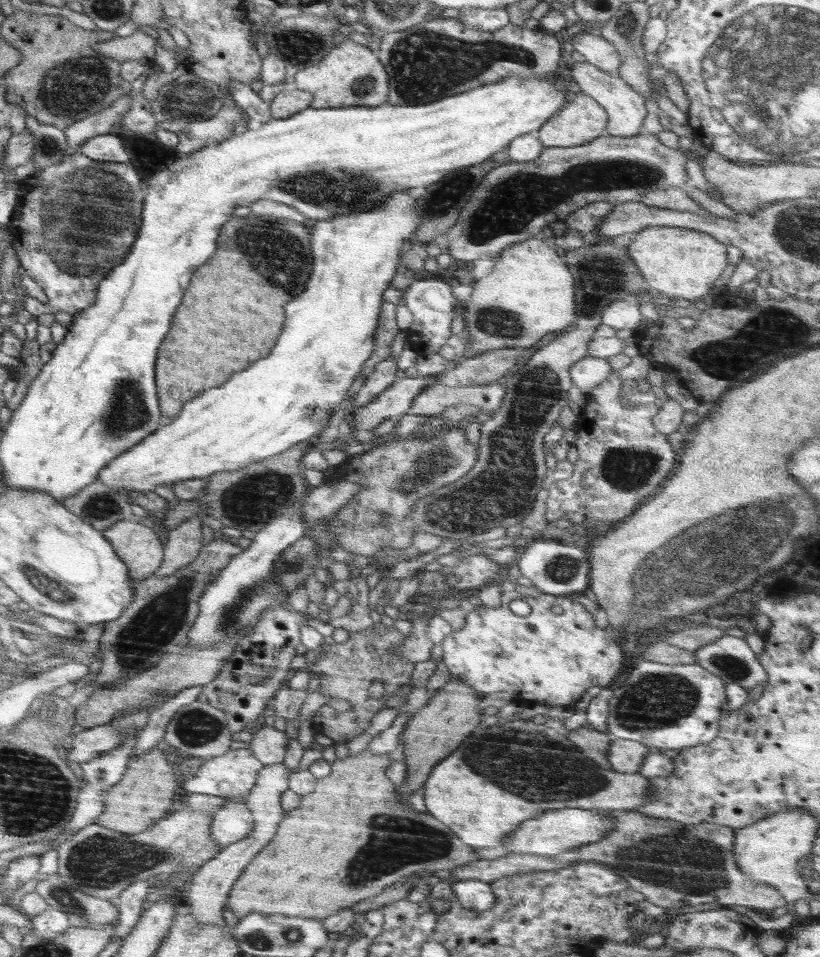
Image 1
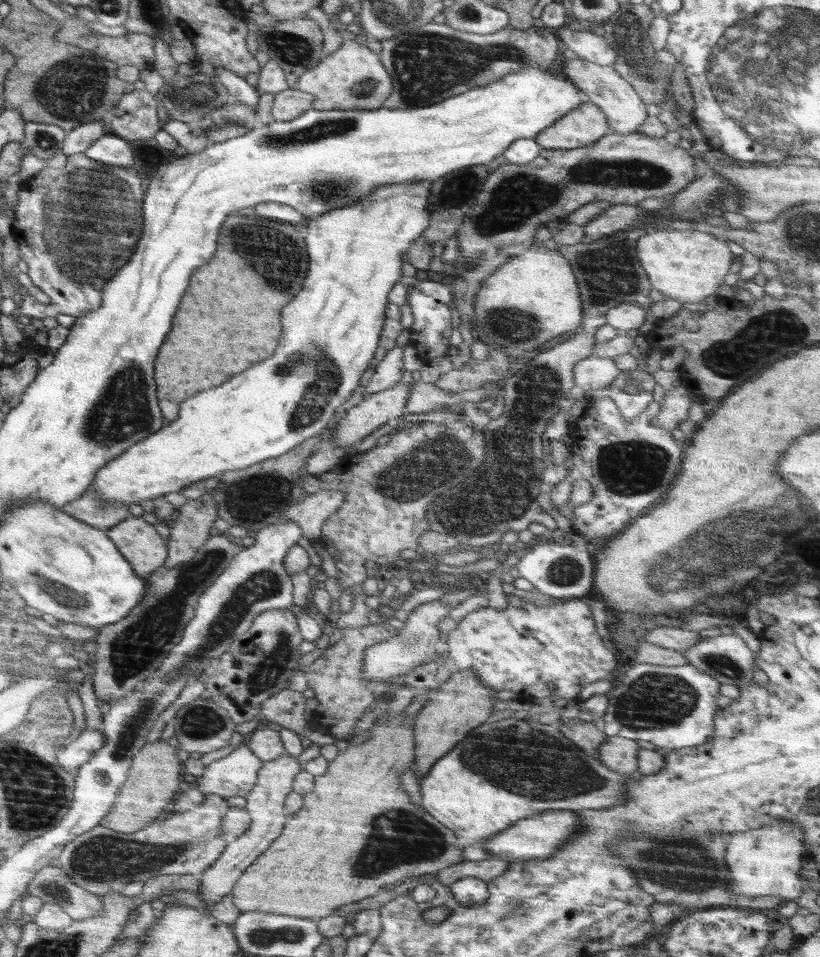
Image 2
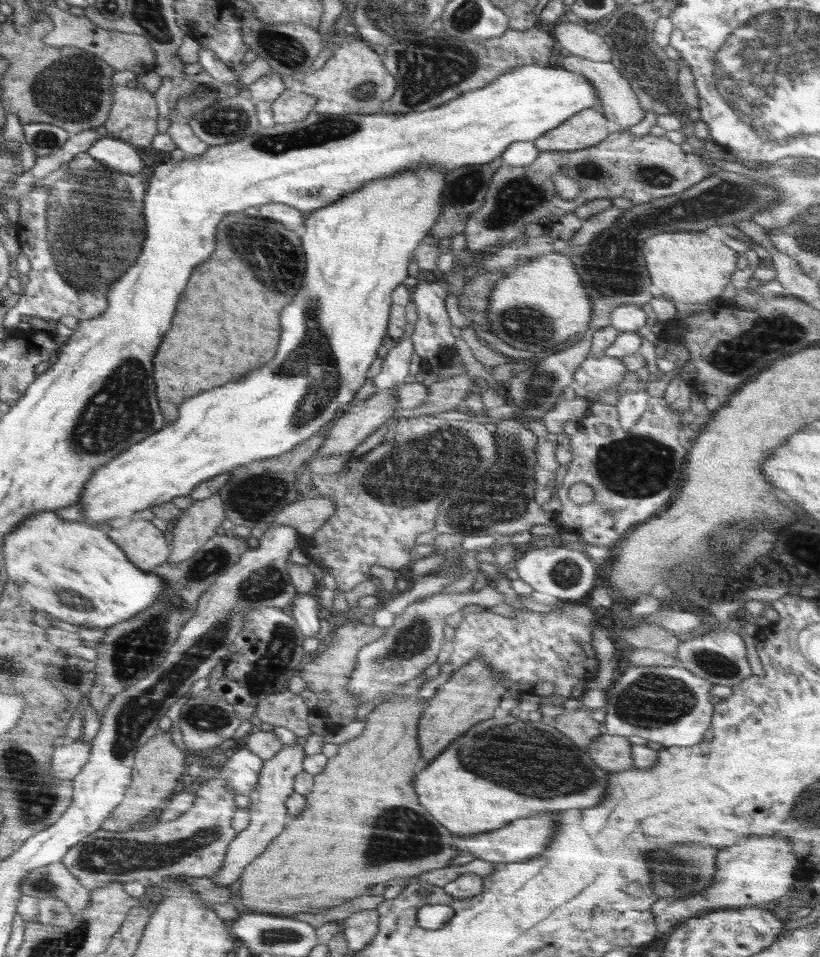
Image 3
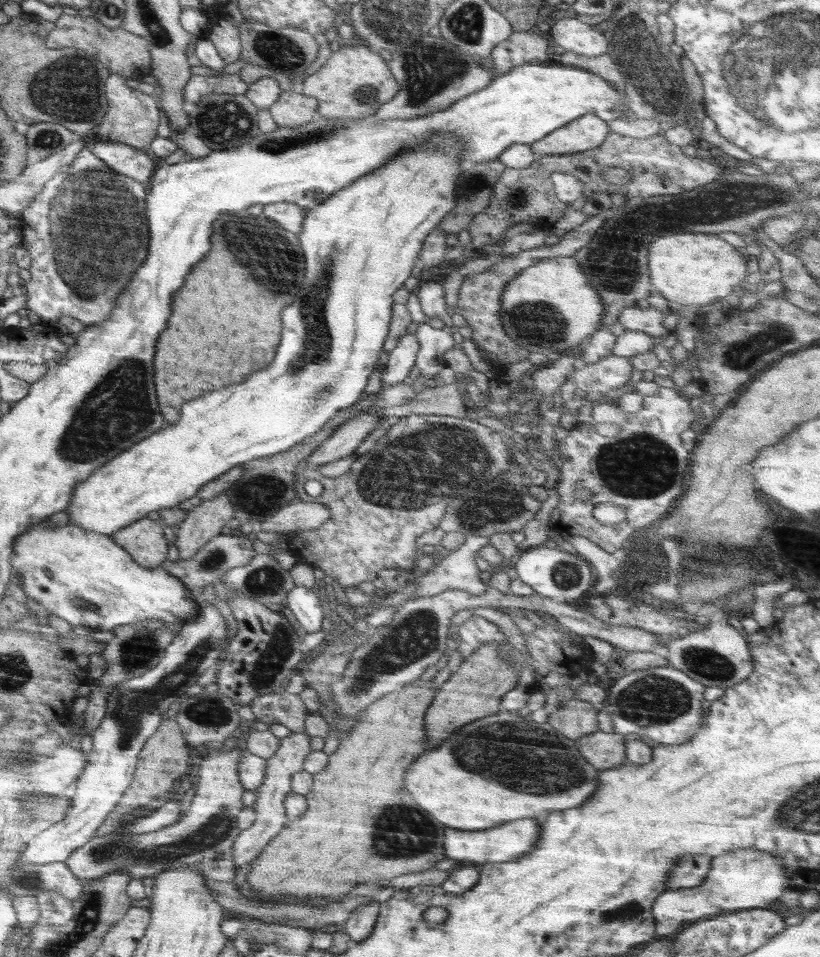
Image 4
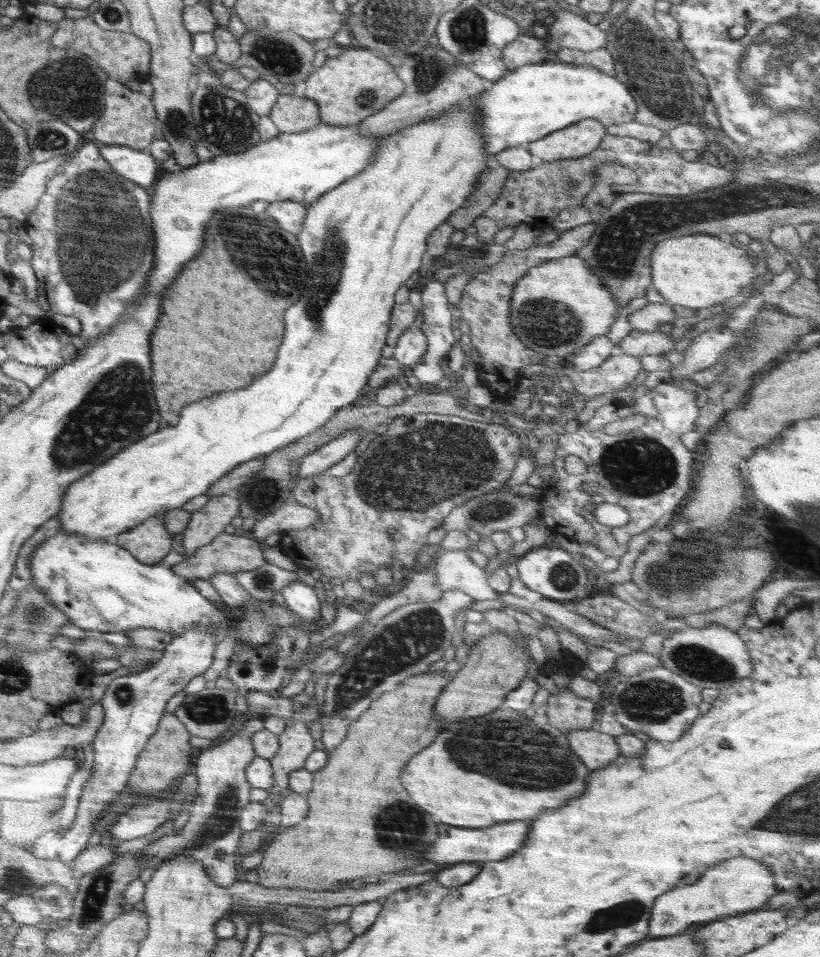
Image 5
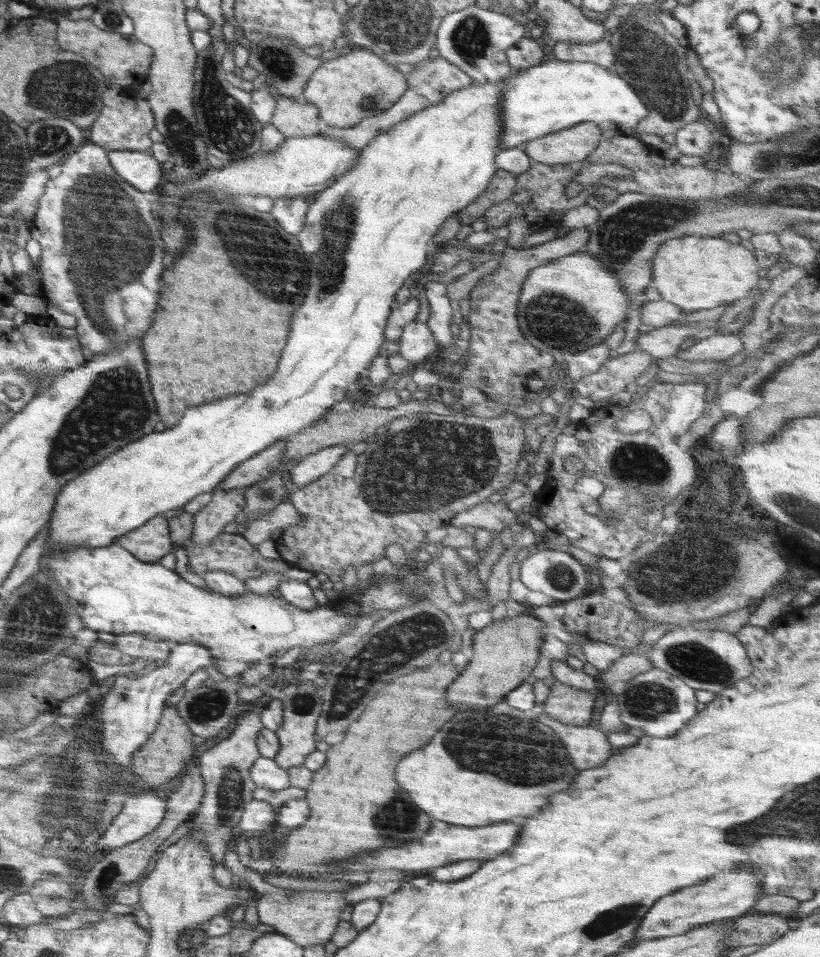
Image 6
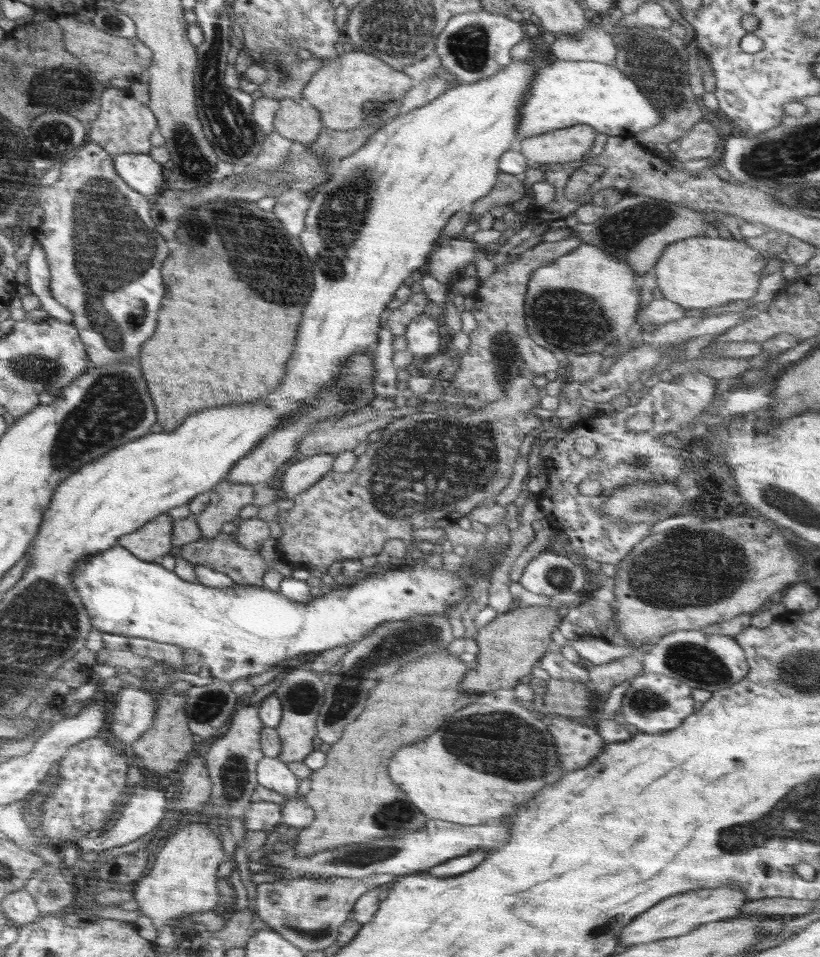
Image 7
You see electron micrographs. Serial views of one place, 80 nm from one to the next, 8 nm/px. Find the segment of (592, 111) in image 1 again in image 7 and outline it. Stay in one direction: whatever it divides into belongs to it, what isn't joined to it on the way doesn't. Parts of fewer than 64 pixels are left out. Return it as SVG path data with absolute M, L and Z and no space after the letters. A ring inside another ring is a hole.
M574 125L521 140L520 152L531 164L580 162L598 132L588 125Z

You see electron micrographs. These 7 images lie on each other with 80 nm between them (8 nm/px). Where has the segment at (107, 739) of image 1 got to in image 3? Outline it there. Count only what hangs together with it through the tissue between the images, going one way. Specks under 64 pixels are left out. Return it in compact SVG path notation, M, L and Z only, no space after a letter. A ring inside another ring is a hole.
M81 738L70 745L60 745L55 750L54 761L51 762L51 770L60 779L73 780L82 770L84 764L88 762L90 751L91 743L84 743Z

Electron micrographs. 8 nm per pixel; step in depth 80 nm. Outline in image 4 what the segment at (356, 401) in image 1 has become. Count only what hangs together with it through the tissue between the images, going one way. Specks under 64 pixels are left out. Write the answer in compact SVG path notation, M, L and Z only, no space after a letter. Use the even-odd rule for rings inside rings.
M406 333L399 338L398 344L389 352L389 361L382 375L382 392L409 376L412 366L415 365L418 351L419 342L415 334Z

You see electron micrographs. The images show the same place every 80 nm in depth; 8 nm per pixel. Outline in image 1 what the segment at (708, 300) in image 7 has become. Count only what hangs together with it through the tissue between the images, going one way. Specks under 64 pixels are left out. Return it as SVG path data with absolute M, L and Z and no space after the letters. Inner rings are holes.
M651 226L631 235L632 240L628 243L628 252L635 265L639 268L641 275L645 278L649 288L660 290L663 298L696 300L710 295L713 284L720 278L720 274L726 266L727 246L716 240L712 235L699 230L690 230L680 227Z

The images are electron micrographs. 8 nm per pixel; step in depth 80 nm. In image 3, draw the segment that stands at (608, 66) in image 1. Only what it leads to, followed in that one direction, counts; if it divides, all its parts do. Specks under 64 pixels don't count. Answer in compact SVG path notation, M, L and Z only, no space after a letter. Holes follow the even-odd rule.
M565 20L550 26L550 31L562 49L566 49L572 55L594 62L612 60L612 51L601 32L593 32L585 26Z

